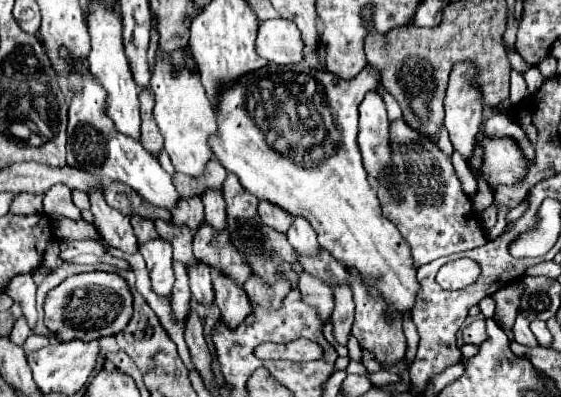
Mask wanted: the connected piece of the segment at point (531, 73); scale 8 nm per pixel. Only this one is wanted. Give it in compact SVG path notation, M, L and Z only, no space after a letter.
M533 66L529 70L527 70L523 74L523 77L526 81L530 93L535 93L535 91L537 91L537 89L539 89L545 81L545 78L540 73L537 66Z

